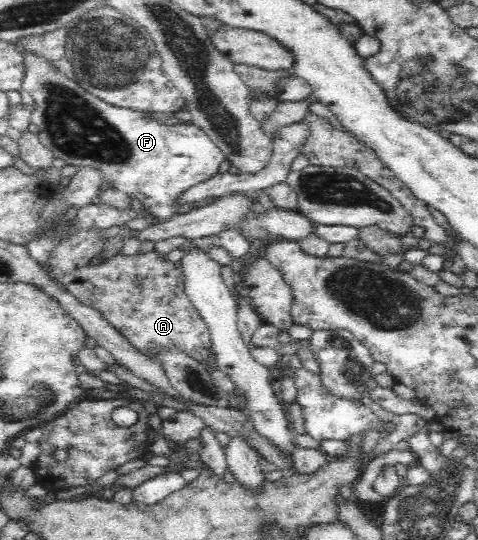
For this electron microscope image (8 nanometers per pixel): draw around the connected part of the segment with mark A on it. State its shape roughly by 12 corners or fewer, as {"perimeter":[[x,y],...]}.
{"perimeter":[[103,231],[64,239],[55,278],[129,343],[204,362],[181,265],[155,251],[93,264]]}

